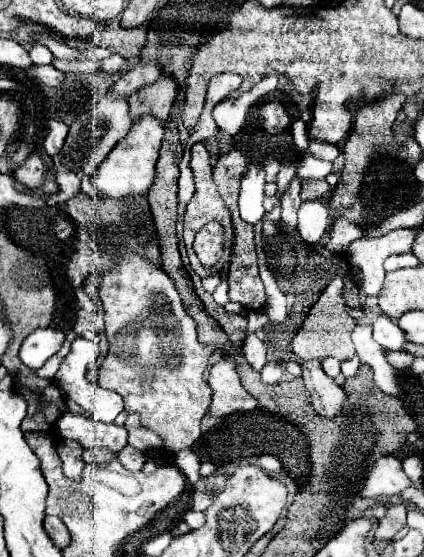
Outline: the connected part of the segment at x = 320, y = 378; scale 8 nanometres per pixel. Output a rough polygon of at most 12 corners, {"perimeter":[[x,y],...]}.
{"perimeter":[[317,359],[303,361],[305,387],[315,411],[339,415],[343,389]]}

